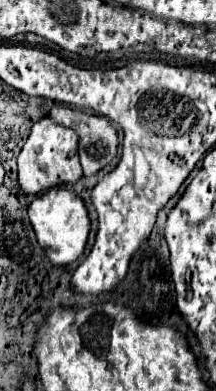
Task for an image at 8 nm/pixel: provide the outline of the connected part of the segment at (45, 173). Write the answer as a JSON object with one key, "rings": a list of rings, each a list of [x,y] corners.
{"rings":[[[48,116],[32,126],[32,132],[18,156],[18,182],[26,194],[46,192],[54,186],[74,184],[82,178],[78,162],[78,134],[72,128],[52,122]]]}

